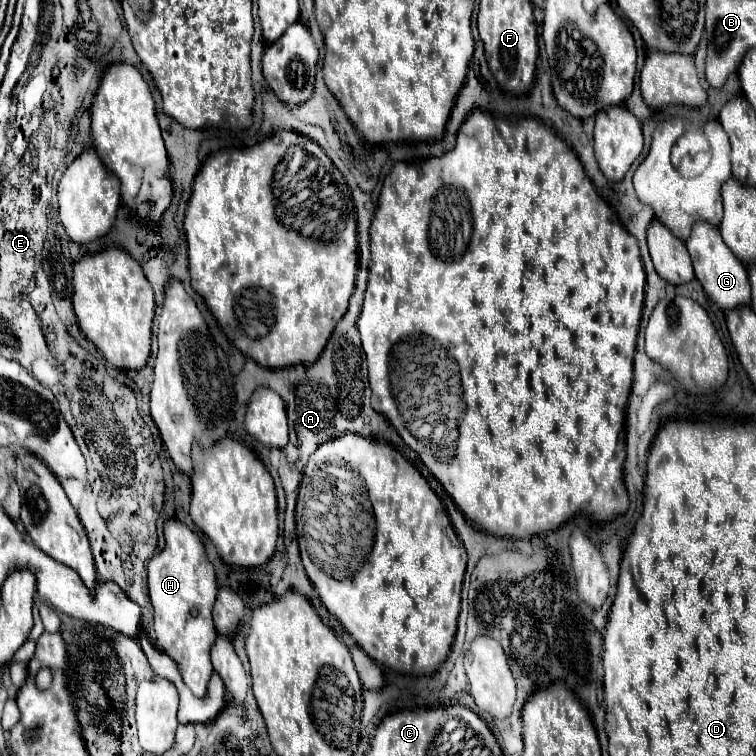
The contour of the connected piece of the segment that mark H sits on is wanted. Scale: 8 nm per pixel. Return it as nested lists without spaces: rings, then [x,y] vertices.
[[[179,519],[165,521],[165,549],[147,563],[149,571],[149,597],[155,609],[155,635],[157,645],[181,669],[187,687],[203,697],[207,691],[211,665],[211,645],[215,641],[215,625],[211,607],[217,595],[217,579],[213,563],[207,559],[203,541]]]

